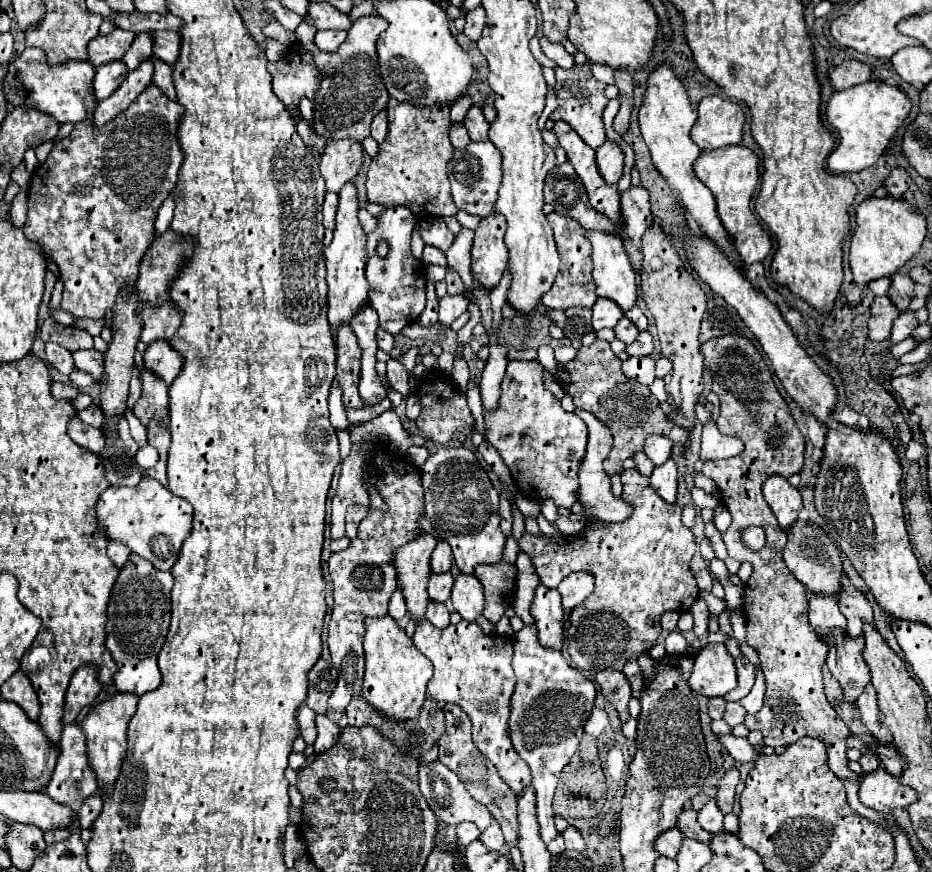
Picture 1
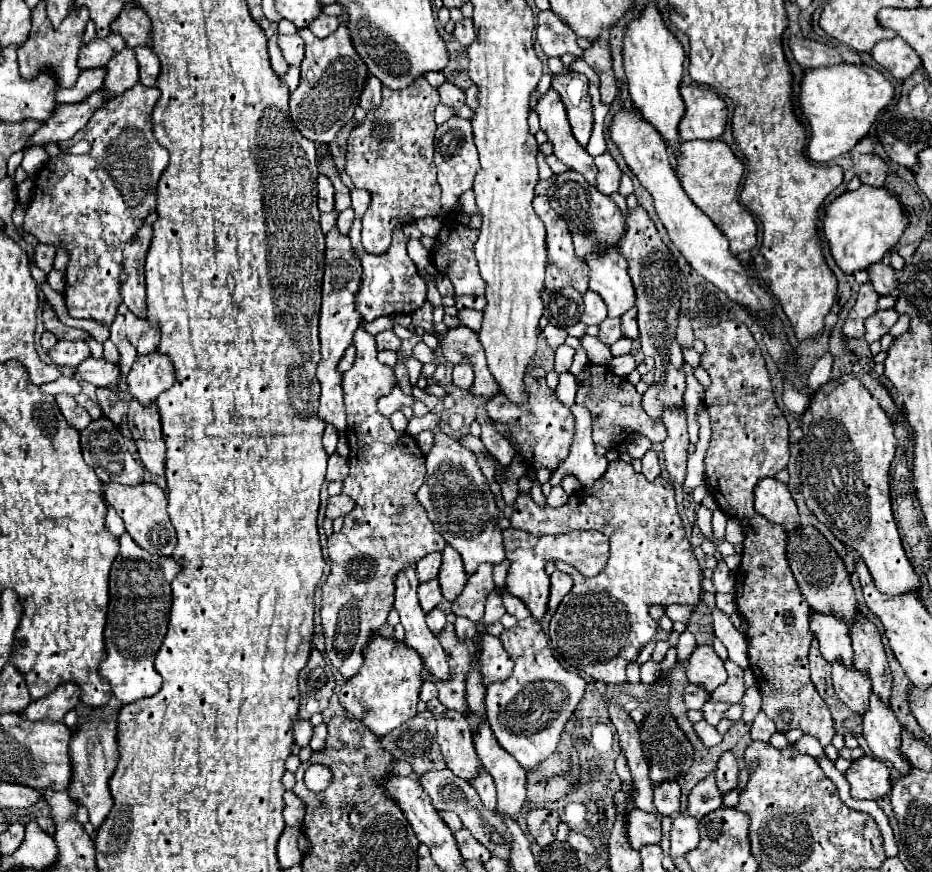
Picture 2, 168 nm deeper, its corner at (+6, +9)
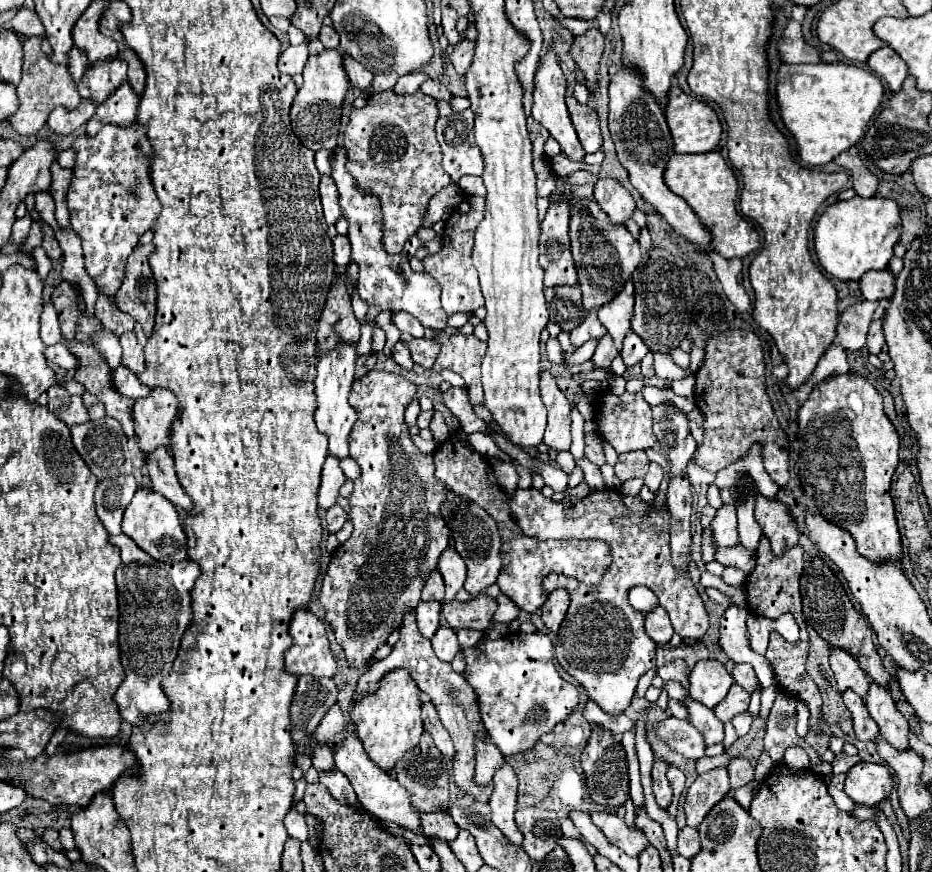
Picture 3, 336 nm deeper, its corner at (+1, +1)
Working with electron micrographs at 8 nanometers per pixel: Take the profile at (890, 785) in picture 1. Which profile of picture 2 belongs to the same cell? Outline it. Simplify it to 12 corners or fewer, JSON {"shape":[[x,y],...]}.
{"shape":[[864,756],[846,770],[850,794],[878,800],[892,790],[884,762]]}

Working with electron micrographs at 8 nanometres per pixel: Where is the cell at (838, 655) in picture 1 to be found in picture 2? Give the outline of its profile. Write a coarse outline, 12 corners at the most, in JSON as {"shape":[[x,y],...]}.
{"shape":[[832,664],[836,696],[856,714],[872,684],[860,670]]}

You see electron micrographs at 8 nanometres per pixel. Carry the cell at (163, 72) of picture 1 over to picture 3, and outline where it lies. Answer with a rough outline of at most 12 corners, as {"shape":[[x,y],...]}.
{"shape":[[121,48],[119,58],[129,66],[131,90],[143,94],[147,74],[131,48]]}

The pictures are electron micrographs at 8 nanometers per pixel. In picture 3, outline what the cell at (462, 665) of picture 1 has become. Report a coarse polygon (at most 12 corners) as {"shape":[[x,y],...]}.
{"shape":[[505,764],[489,800],[491,822],[509,844],[521,844],[515,824],[517,774]]}

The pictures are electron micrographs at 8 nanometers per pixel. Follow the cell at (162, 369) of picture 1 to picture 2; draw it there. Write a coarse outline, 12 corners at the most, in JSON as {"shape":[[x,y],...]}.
{"shape":[[166,354],[138,356],[130,396],[152,404],[174,382]]}

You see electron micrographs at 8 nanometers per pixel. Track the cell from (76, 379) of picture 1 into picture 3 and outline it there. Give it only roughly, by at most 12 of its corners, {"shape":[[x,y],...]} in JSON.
{"shape":[[125,366],[113,372],[113,386],[129,398],[145,398],[151,388]]}

